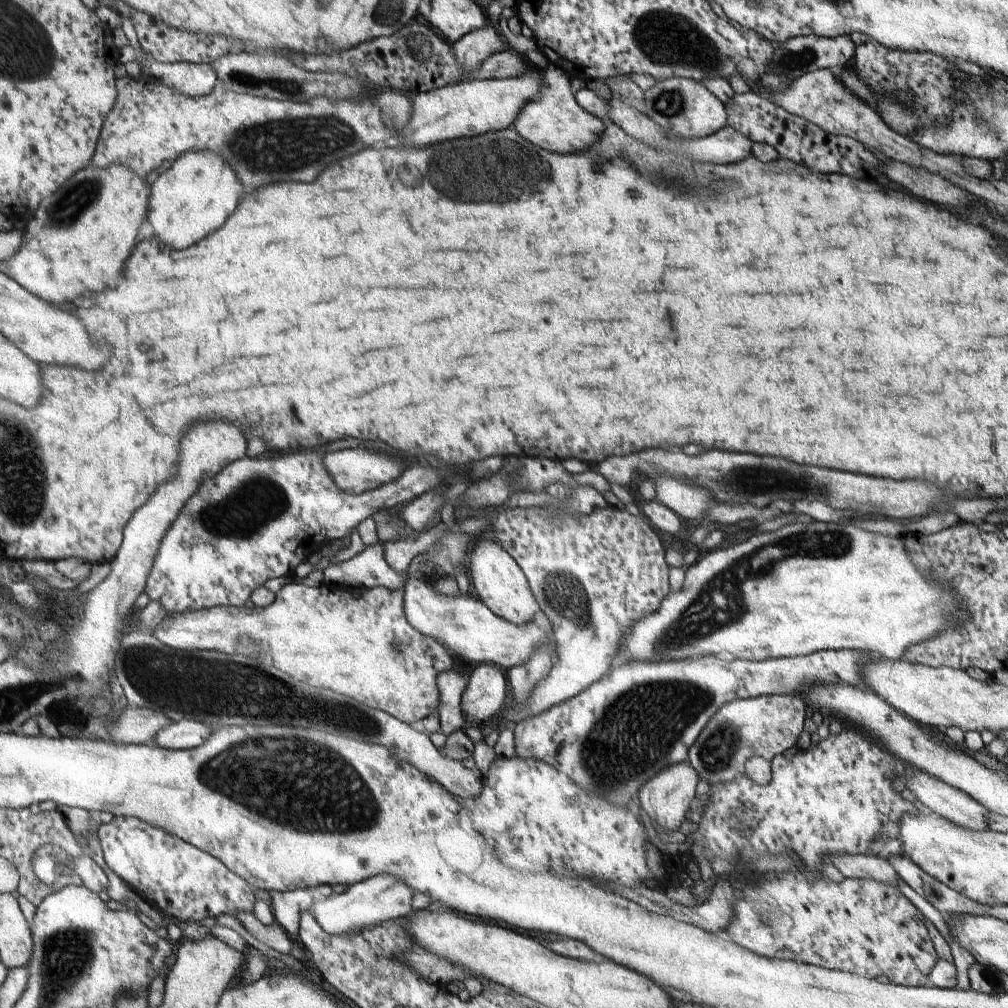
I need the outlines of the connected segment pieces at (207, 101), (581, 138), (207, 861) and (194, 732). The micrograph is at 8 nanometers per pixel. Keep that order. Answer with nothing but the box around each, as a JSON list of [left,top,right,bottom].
[[90,73,414,186],[512,58,606,155],[97,817,254,922],[152,719,213,749]]

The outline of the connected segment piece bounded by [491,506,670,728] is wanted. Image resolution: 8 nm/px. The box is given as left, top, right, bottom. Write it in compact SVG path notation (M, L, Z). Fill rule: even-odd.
M614 506L595 510L582 517L559 517L538 507L508 507L494 516L491 527L498 542L516 559L527 575L539 610L547 616L556 639L554 665L548 676L536 685L529 704L527 701L524 705L517 704L513 709L501 712L502 718L495 725L504 728L502 724L508 721L518 724L526 717L546 712L551 706L575 697L616 667L618 661L622 660L624 637L631 632L632 624L654 613L670 592L670 568L664 558L666 550L650 524L646 524L642 517Z

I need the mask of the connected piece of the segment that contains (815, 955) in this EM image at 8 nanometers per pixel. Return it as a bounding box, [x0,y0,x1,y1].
[726,868,939,987]

